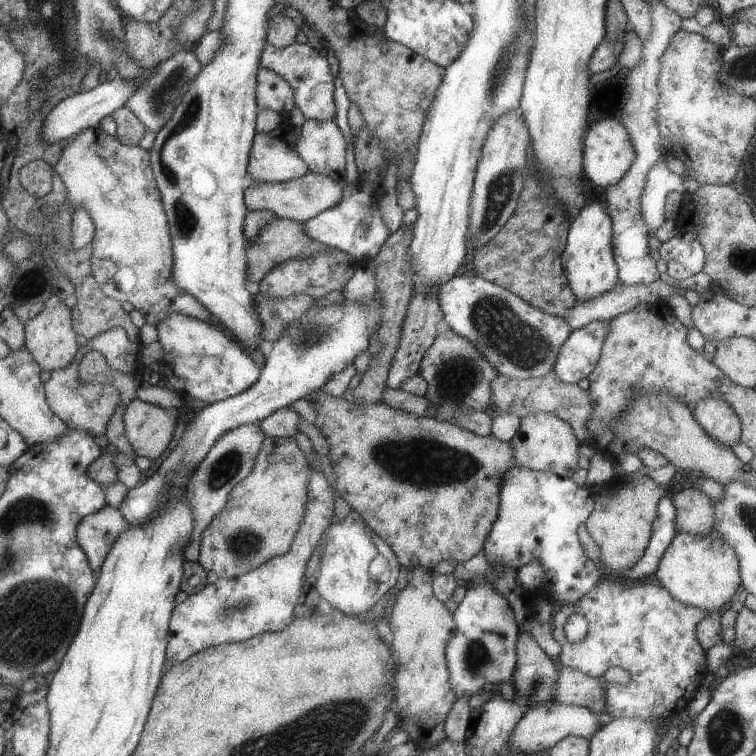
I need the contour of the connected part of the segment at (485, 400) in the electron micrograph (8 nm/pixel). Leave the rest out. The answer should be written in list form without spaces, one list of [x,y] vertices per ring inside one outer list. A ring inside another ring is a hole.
[[[449,328],[446,329],[445,332],[443,332],[442,334],[437,334],[436,337],[433,339],[433,342],[427,347],[427,350],[421,357],[417,373],[425,381],[426,384],[426,391],[423,397],[425,397],[425,400],[428,402],[429,405],[432,405],[433,409],[436,409],[436,413],[432,417],[435,420],[451,424],[453,424],[453,422],[447,422],[450,417],[456,417],[457,415],[466,415],[473,411],[485,412],[485,408],[487,408],[487,406],[489,406],[489,404],[492,404],[493,402],[493,395],[491,394],[490,389],[491,381],[493,381],[495,377],[499,376],[496,368],[486,358],[483,358],[483,355],[479,352],[479,350],[477,350],[477,348],[475,348],[474,343],[472,343],[470,340],[467,340],[466,338],[463,338],[461,335],[455,334]]]

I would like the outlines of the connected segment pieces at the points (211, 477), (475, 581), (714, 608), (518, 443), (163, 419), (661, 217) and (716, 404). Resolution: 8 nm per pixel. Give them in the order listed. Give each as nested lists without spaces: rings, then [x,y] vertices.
[[[258,422],[240,424],[220,434],[192,472],[190,483],[184,492],[191,510],[194,511],[193,532],[190,534],[190,544],[186,546],[186,561],[197,559],[202,530],[224,508],[231,489],[253,469],[255,457],[258,456],[262,441],[265,440],[265,435],[259,428]]]
[[[482,576],[473,577],[465,586],[466,591],[457,608],[452,612],[454,615],[455,632],[446,642],[446,666],[449,668],[450,685],[453,687],[456,698],[465,695],[479,693],[481,687],[487,684],[498,684],[503,681],[511,681],[513,676],[516,657],[516,640],[519,628],[515,625],[511,608],[507,605],[506,598],[499,591],[492,589]]]
[[[713,528],[702,537],[677,531],[667,544],[654,574],[659,585],[670,591],[679,602],[697,607],[705,614],[719,612],[739,586],[737,559],[733,547]]]
[[[549,413],[528,414],[520,418],[515,434],[508,440],[513,448],[513,458],[517,467],[534,471],[547,471],[561,478],[572,477],[577,472],[579,445],[573,428],[563,419]]]
[[[135,398],[127,403],[122,417],[124,435],[135,457],[155,460],[169,446],[175,426],[173,410]]]
[[[665,150],[663,154],[664,158],[654,164],[646,174],[646,188],[643,189],[641,198],[642,218],[652,231],[659,228],[666,220],[664,202],[669,192],[680,190],[694,193],[699,185],[692,178],[685,175],[679,176],[667,170]]]
[[[705,397],[694,404],[693,417],[715,442],[728,449],[739,443],[739,418],[729,403]]]

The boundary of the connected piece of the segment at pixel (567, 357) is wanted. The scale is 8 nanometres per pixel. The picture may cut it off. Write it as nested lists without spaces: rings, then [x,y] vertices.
[[[590,320],[581,328],[573,329],[569,337],[558,350],[558,356],[555,359],[553,371],[564,383],[576,383],[581,378],[587,378],[588,374],[593,372],[595,365],[599,360],[602,342],[606,338],[608,331],[608,320]]]

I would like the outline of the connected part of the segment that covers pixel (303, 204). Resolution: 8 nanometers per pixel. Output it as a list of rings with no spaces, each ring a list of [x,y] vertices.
[[[308,170],[301,177],[280,183],[251,181],[245,190],[245,205],[248,211],[261,209],[272,212],[279,219],[291,219],[304,222],[312,219],[322,210],[337,205],[342,200],[343,185],[339,180],[328,177],[323,173],[314,173]]]

